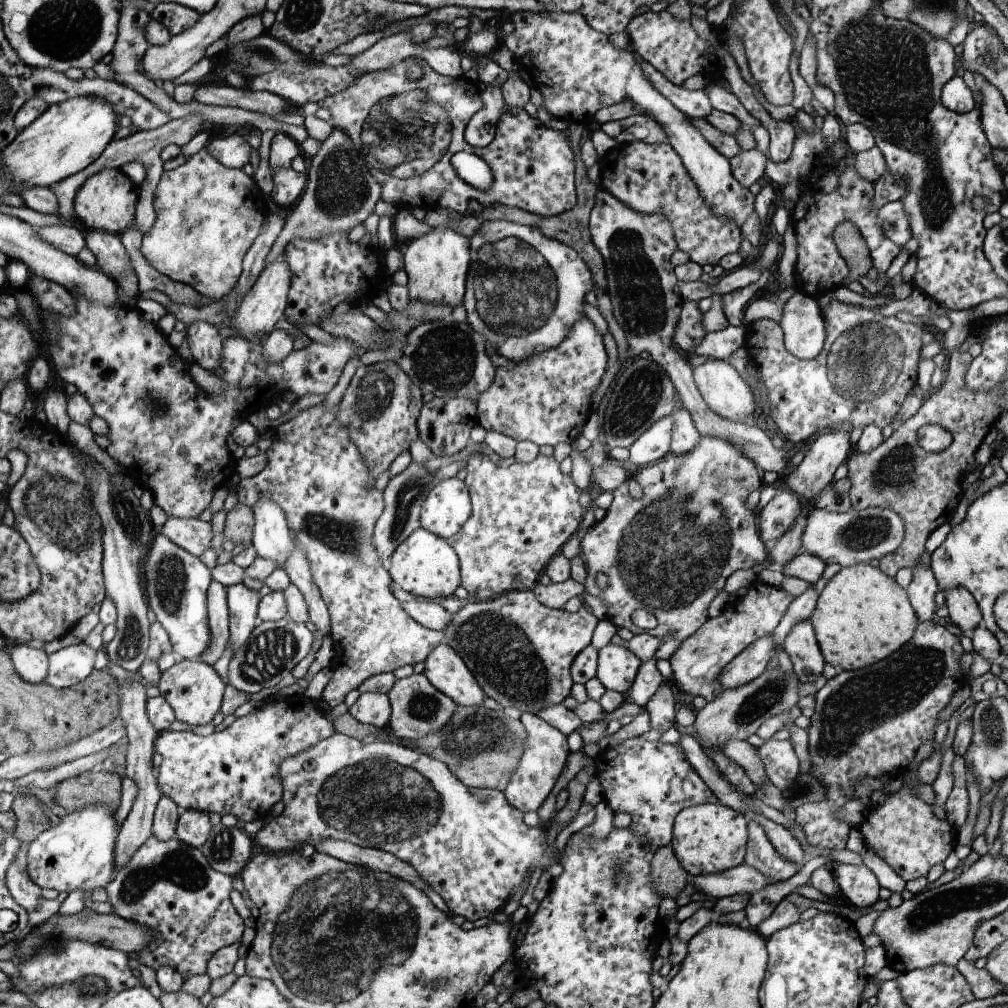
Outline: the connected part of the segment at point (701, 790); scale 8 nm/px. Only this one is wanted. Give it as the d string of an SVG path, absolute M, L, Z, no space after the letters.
M642 737L629 738L616 747L602 750L594 762L596 776L603 788L603 798L613 813L626 812L632 816L628 830L632 834L644 836L651 842L652 854L670 844L674 836L675 818L689 806L704 803L718 803L719 798L704 782L691 761L687 758L683 746L678 743L665 744L658 741L644 740Z

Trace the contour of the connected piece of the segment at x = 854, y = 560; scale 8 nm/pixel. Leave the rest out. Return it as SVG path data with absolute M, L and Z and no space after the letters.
M812 507L807 514L802 546L806 553L817 556L824 564L851 567L892 554L900 546L904 536L905 526L902 518L890 509L870 507L859 511L850 509L844 513L832 513Z

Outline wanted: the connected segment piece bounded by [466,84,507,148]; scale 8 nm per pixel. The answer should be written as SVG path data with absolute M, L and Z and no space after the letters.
M490 86L484 90L484 106L476 111L466 128L466 139L476 148L486 148L495 137L502 112L506 110L500 86Z

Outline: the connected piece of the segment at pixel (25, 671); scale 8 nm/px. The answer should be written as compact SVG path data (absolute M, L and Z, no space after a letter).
M11 643L9 648L15 670L29 683L40 684L48 676L48 656L44 649Z

